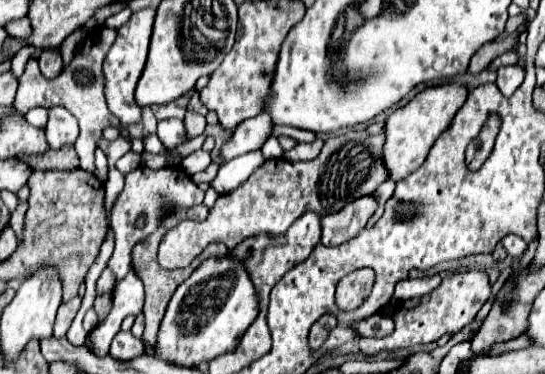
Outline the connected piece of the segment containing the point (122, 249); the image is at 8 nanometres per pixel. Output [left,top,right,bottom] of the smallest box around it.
[107,166,203,280]

